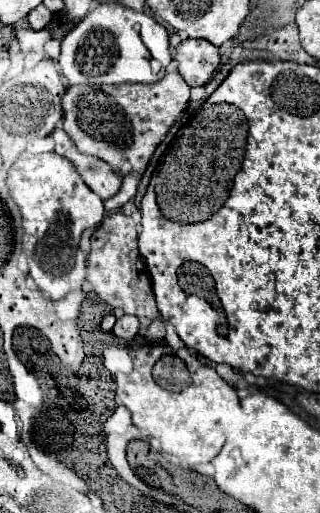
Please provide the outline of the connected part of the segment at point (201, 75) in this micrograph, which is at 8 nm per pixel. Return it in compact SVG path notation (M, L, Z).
M186 39L178 45L174 57L178 61L178 73L190 87L206 85L220 65L220 51L206 39Z

